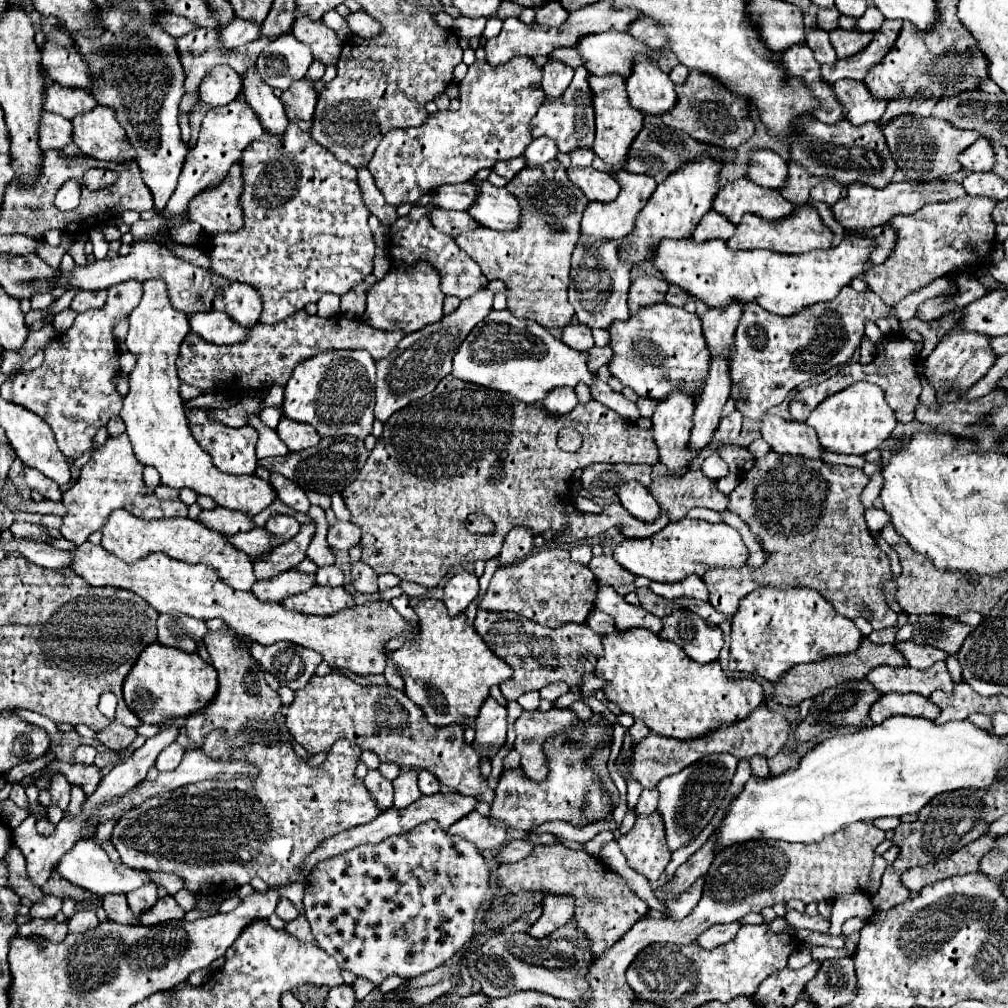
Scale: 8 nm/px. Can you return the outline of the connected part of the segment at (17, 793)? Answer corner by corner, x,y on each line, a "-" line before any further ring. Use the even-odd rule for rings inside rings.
21,783
13,785
9,799
11,799
13,803
17,803
19,807
23,807
23,809
27,809
27,807
29,807
29,803
27,803
27,797
25,797
25,787
23,787

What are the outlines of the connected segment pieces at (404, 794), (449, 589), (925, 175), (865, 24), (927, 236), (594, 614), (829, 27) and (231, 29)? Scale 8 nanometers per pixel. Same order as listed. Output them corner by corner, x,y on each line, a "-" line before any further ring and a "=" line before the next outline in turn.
413,769
401,771
401,775
393,781
393,787
395,787
395,803
393,803
395,809
403,809
421,797
421,791
417,787
417,771
=
461,571
445,583
445,607
451,617
461,615
479,593
479,579
473,573
=
903,115
893,119
889,125
883,127
883,133
897,167
905,173
907,179
921,183
943,179
945,175
961,171
963,167
957,155
981,137
977,131
955,129
951,123
945,123
945,119
917,117
917,115
=
869,7
865,11
865,15
857,19
855,29
857,31
879,31
879,27
881,27
883,21
885,21
885,17
877,11
877,7
=
963,197
949,203
931,203
911,215
897,215
889,221
889,227
893,227
897,235
897,243
889,255
889,259
883,265
873,265
865,271
865,283
869,291
877,293
885,305
895,307
905,295
923,289
937,277
947,277
953,273
953,267
957,271
973,271
977,267
987,265
991,251
995,249
995,223
991,219
991,211
995,207
993,199
985,197
=
593,609
593,611
589,613
589,617
587,617
585,623
587,623
595,633
599,633
599,635
607,635
607,633
613,633
613,631
615,631
613,619
611,619
609,615
605,615
603,611
597,611
597,609
=
837,7
819,9
815,23
817,23
817,27
821,27
823,31
833,31
833,29
837,29
837,17
839,17
=
235,17
233,23
229,23
229,27
223,27
219,31
219,43
221,43
221,47
233,51
245,43
255,41
259,37
259,33
261,33
261,25

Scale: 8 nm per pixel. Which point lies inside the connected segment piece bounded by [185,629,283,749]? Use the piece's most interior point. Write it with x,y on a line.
245,707

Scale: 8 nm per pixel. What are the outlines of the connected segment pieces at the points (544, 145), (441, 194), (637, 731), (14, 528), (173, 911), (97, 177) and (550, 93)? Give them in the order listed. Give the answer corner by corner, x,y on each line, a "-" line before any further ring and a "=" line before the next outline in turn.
537,137
525,149
525,167
541,167
557,157
557,145
547,137
=
459,183
459,185
441,185
431,193
433,203
443,209
455,211
469,211
473,205
473,195
477,195
477,187
473,183
=
635,721
635,725
629,729
629,733
631,733
631,741
633,741
633,745
637,745
641,739
645,739
647,735
649,735
649,727
643,723
643,721
=
21,521
11,525
11,533
15,539
31,539
37,543
47,543
51,539
51,535
45,531
45,527
39,527
33,523
21,523
=
167,895
165,899
159,899
153,909
145,911
141,915
141,921
143,921
143,925
159,925
165,921
183,919
183,917
185,917
185,911
177,905
177,901
171,895
=
89,169
83,177
83,185
97,191
97,189
105,189
109,185
113,185
117,181
117,173
109,171
109,169
=
547,61
543,67
543,91
549,99
557,99
571,83
573,79
573,67
561,63
561,61

